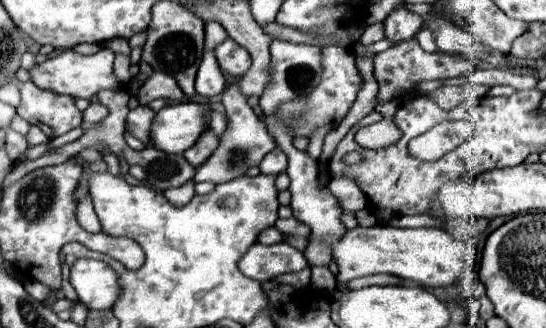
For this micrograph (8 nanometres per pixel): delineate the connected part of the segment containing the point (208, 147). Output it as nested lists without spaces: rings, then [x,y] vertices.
[[[209,130],[209,132],[205,132],[201,138],[199,138],[199,142],[193,146],[193,148],[189,148],[183,156],[189,160],[189,164],[193,164],[195,168],[197,166],[201,166],[213,152],[215,152],[215,148],[217,148],[217,138],[215,138],[215,134]]]

